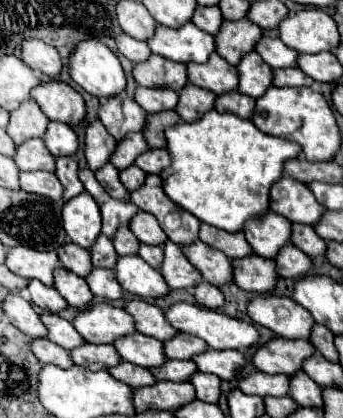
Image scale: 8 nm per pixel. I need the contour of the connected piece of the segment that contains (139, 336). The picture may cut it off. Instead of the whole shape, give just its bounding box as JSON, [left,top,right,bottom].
[113,333,167,367]

